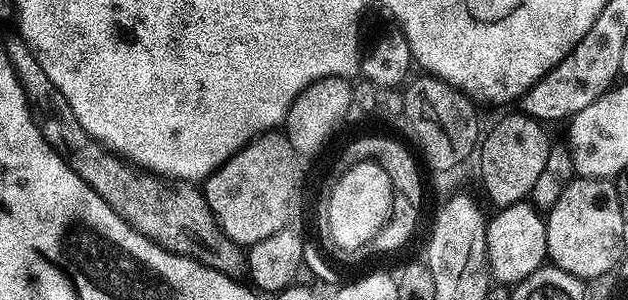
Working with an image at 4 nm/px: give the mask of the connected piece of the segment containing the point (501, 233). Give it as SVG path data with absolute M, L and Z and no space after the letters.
M523 200L501 207L495 218L487 223L487 260L493 281L498 284L517 284L541 270L547 261L546 220L537 206Z

